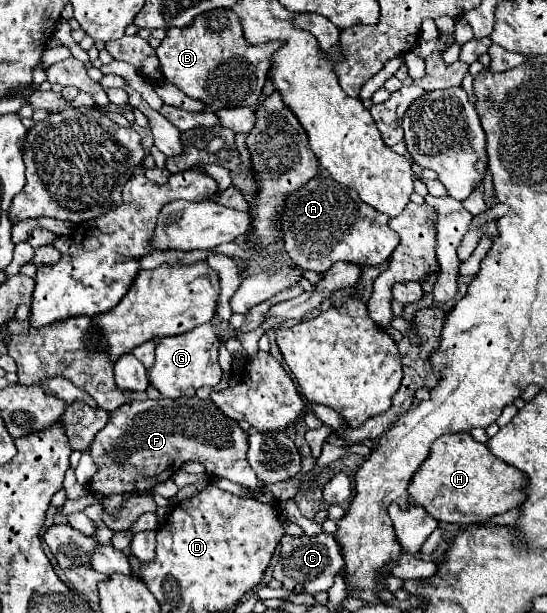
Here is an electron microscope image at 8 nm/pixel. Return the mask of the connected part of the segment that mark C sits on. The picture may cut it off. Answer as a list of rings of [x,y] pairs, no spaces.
[[[321,533],[319,537],[285,535],[281,539],[281,553],[279,553],[277,565],[273,567],[273,577],[283,583],[283,589],[289,589],[293,593],[307,591],[315,595],[319,591],[327,591],[333,585],[335,573],[341,567],[343,567],[343,555],[333,535],[329,533]]]

